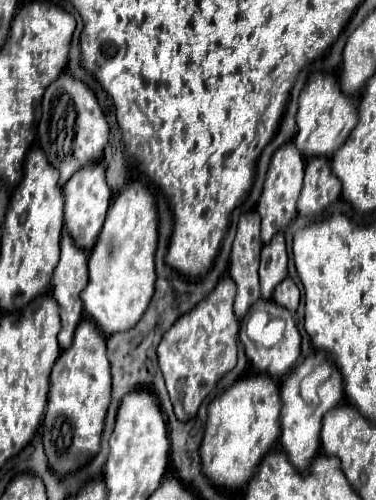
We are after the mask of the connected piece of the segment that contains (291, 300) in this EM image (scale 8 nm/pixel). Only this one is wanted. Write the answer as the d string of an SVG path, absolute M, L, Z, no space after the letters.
M289 276L275 286L273 300L275 300L277 304L283 304L283 306L285 306L287 310L291 310L291 312L297 310L297 306L299 306L299 288L295 286L295 282L293 282Z

